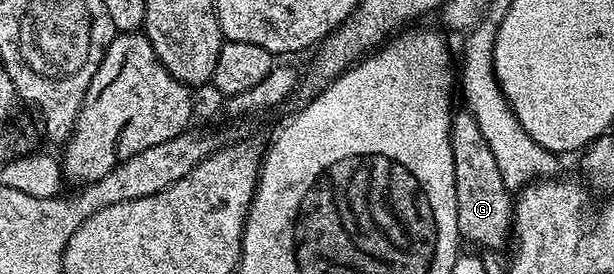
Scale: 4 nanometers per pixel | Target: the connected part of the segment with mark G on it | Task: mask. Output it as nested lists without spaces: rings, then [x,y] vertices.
[[[461,108],[453,115],[451,124],[451,152],[455,164],[455,204],[457,205],[457,233],[462,239],[474,242],[477,246],[486,246],[486,251],[501,252],[511,238],[513,229],[514,195],[507,187],[495,164],[487,140],[475,124],[475,116]]]

